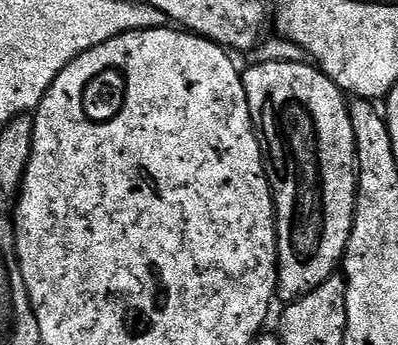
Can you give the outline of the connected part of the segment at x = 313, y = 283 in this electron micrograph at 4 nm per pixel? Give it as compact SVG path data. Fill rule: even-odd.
M310 62L257 64L247 69L242 76L249 113L259 136L263 168L275 196L275 232L279 242L277 295L280 300L290 301L317 289L321 281L336 274L347 251L357 190L355 138L348 111L349 99Z

